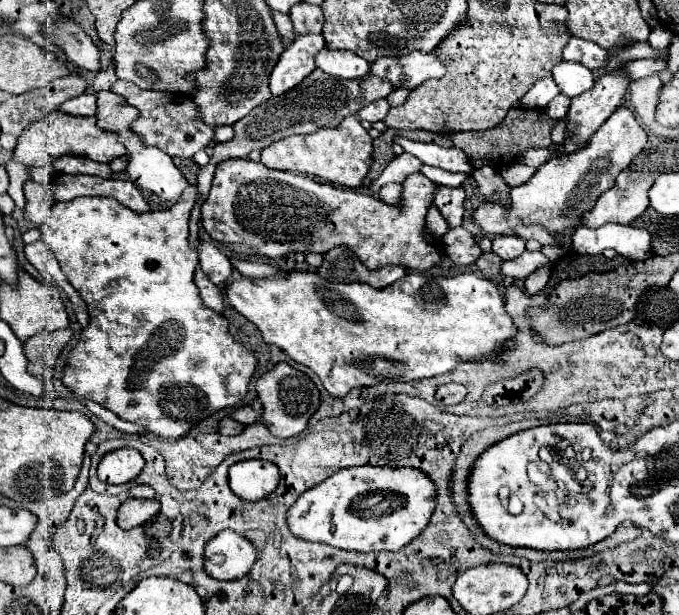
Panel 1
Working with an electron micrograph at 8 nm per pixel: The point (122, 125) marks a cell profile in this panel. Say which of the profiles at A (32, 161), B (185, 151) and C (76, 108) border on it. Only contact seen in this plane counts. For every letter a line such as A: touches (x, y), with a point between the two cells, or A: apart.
A: touches (105, 129)
B: touches (130, 106)
C: touches (95, 103)

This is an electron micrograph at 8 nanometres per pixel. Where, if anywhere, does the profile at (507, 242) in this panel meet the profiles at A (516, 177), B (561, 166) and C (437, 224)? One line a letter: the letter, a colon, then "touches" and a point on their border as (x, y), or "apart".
A: apart
B: touches (504, 234)
C: apart

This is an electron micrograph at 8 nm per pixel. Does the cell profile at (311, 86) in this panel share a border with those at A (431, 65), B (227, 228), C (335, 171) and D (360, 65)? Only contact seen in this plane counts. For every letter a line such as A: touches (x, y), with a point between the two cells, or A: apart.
A: touches (384, 78)
B: touches (214, 173)
C: touches (310, 133)
D: touches (341, 77)

